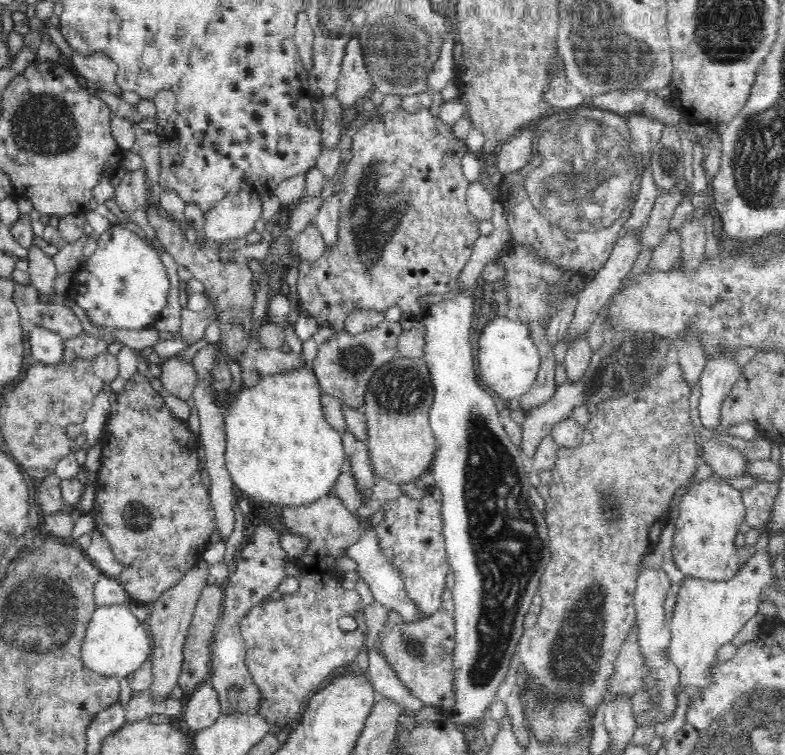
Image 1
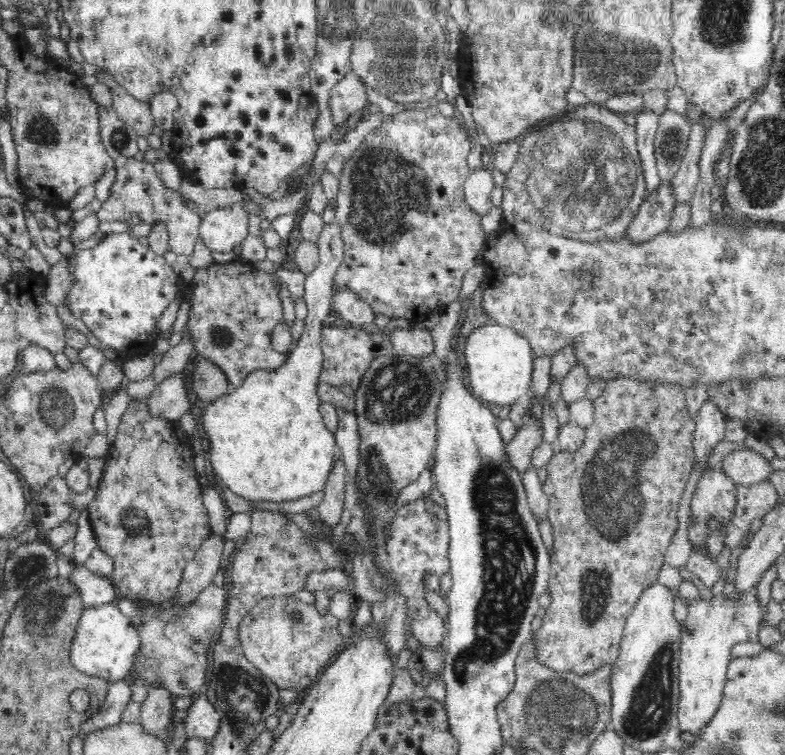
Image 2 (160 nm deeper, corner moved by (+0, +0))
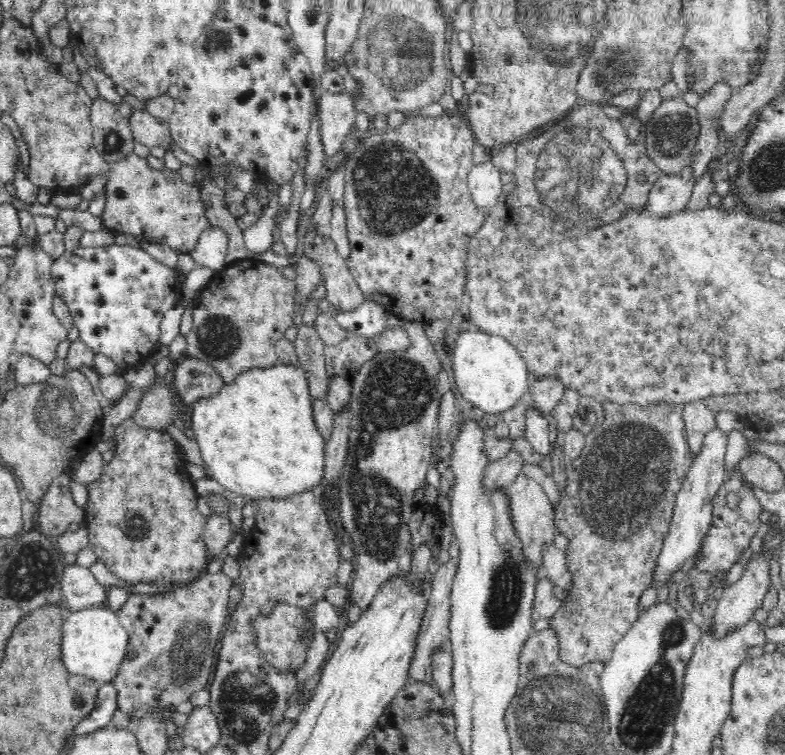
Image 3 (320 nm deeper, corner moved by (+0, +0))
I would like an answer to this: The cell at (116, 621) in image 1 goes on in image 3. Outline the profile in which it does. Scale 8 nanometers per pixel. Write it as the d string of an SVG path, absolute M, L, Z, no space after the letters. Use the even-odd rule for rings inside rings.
M106 605L70 611L64 624L62 660L74 675L88 677L98 684L113 683L121 671L129 647L129 635L116 613Z

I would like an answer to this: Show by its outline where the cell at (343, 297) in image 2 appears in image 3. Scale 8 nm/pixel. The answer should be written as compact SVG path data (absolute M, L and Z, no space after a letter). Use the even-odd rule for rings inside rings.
M309 228L304 238L304 253L321 267L328 302L338 312L352 312L364 304L365 296L352 277L346 262L338 254L334 242L320 231Z

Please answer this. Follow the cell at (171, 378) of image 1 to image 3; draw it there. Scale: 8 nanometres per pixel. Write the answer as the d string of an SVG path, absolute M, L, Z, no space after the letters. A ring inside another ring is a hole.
M170 380L152 386L139 401L138 411L132 416L138 425L164 430L172 424L181 424L184 406L178 394L170 388Z

